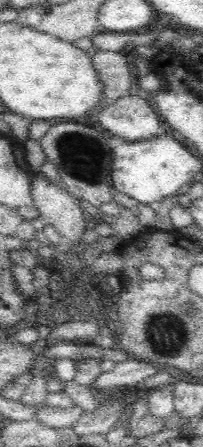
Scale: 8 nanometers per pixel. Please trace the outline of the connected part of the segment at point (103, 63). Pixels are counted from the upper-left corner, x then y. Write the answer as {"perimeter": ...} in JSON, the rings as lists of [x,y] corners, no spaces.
{"perimeter":[[[129,50],[123,52],[96,52],[91,57],[93,68],[98,75],[98,79],[100,79],[100,83],[102,83],[102,88],[100,88],[100,102],[88,110],[88,114],[86,114],[88,120],[84,120],[82,124],[94,126],[94,122],[99,123],[96,118],[98,118],[98,114],[103,108],[132,93],[130,86],[132,86],[135,77],[130,72],[129,57]]]}

